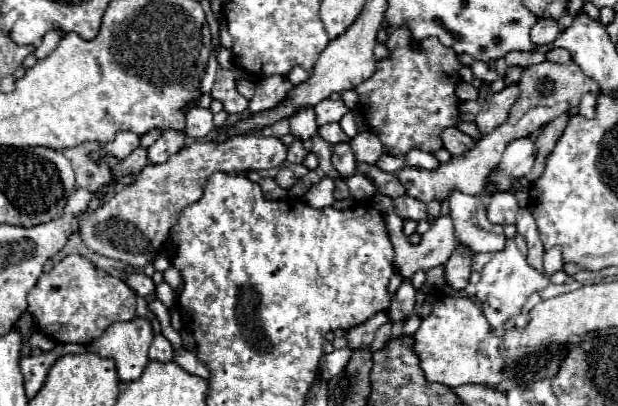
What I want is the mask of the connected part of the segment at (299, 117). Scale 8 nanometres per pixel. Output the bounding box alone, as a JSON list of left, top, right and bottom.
[291,107,317,141]

